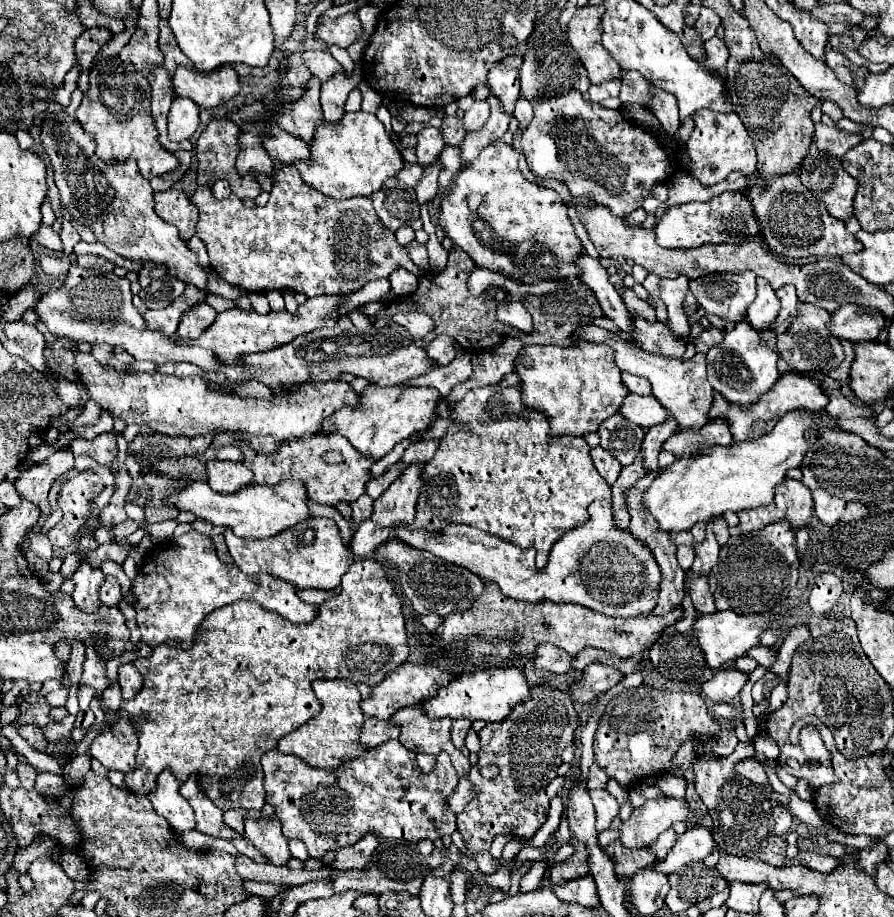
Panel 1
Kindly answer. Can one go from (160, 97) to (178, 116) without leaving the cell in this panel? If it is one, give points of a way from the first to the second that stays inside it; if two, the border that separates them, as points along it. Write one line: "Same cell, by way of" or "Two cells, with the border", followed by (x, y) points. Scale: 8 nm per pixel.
Two cells, with the border (175, 96), (168, 113), (168, 135), (173, 142), (181, 142), (183, 140), (189, 139)

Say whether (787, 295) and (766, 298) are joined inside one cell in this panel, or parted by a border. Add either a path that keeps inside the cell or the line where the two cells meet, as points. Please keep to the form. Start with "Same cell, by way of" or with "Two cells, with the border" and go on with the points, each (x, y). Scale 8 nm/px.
Two cells, with the border (772, 330), (773, 324), (775, 324), (775, 320), (779, 317), (779, 312), (781, 311), (781, 301), (779, 300), (776, 291)

